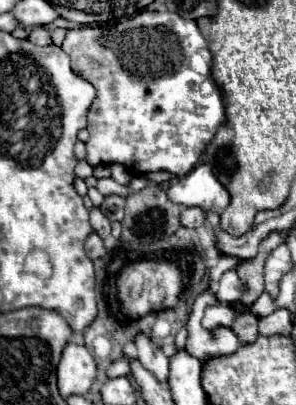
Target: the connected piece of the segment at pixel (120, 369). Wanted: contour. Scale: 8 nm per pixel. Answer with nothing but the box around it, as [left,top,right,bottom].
[107,358,131,378]

